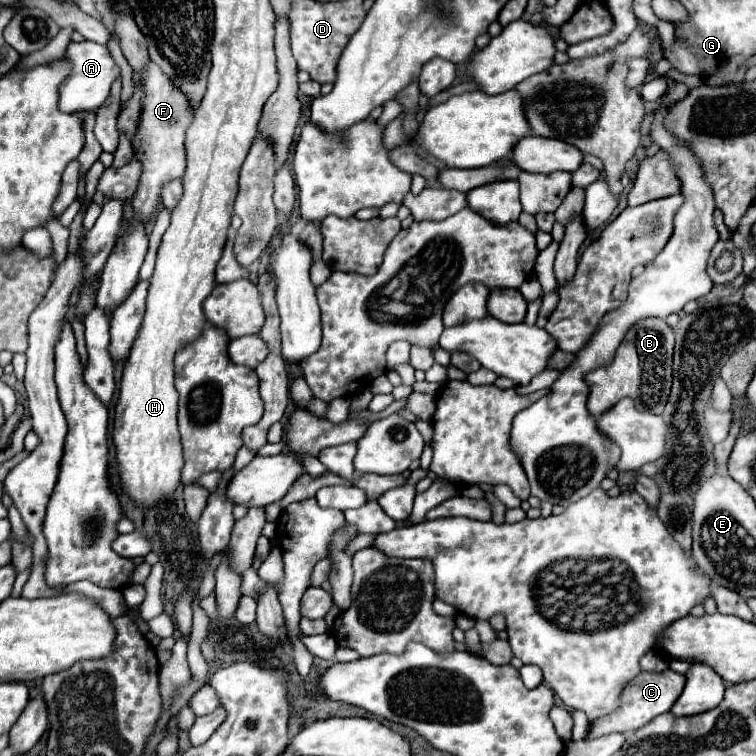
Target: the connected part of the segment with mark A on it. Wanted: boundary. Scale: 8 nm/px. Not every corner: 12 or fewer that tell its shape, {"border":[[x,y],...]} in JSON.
{"border":[[69,42],[59,110],[97,110],[119,66],[107,46]]}

